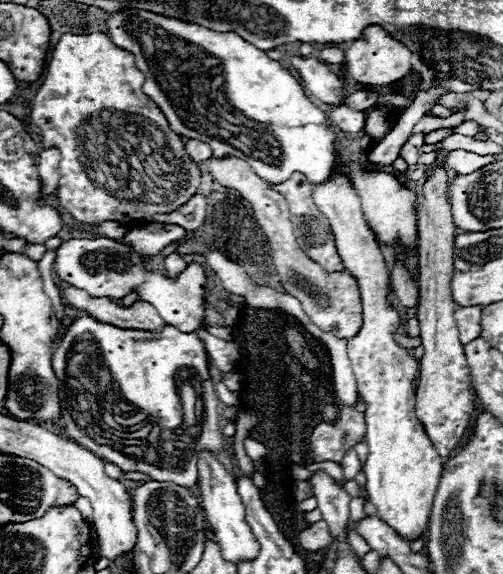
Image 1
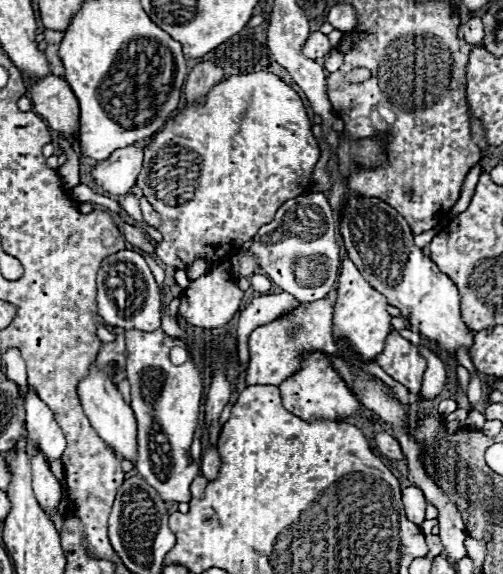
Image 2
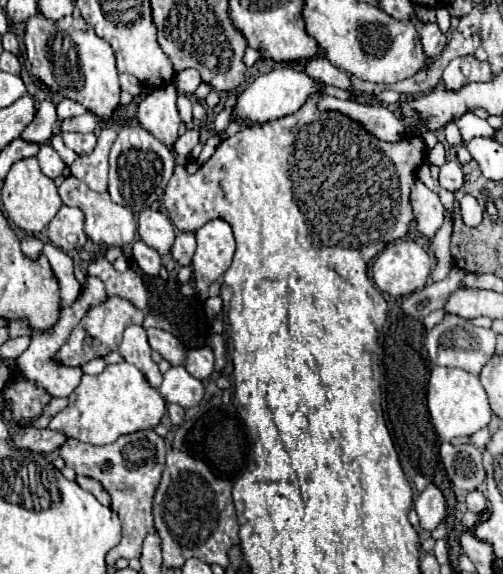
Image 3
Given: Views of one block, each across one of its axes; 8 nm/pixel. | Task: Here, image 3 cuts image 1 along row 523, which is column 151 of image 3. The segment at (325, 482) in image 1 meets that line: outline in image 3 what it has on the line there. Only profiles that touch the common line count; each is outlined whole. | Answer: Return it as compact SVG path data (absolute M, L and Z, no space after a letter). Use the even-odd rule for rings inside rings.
M148 328L148 344L152 350L160 352L172 366L184 364L184 346L170 332L162 328Z

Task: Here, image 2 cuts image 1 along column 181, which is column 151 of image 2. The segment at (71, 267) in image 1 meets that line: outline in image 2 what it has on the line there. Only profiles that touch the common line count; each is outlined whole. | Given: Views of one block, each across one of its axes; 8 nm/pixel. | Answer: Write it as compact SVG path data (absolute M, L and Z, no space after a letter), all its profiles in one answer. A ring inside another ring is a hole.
M120 250L104 258L96 274L96 302L98 302L98 314L112 328L120 328L120 330L136 328L144 332L152 332L160 328L158 286L140 252Z

